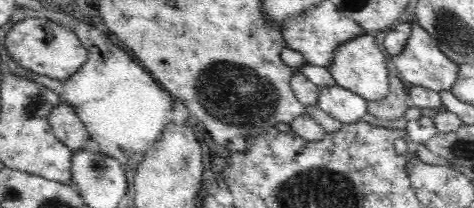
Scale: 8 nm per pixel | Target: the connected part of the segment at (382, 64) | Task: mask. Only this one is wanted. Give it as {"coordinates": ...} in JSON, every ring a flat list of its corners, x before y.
{"coordinates":[[365,33,337,47,334,61,328,67,338,86,350,90,368,102,377,102,389,94,389,74,386,57,380,51,374,36]]}

